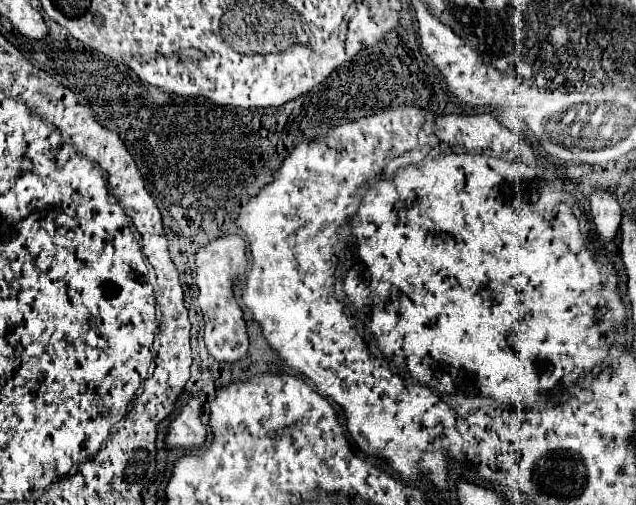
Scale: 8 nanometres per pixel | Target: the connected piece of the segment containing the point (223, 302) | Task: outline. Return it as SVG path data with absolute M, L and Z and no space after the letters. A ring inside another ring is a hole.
M238 235L218 237L196 253L198 265L198 303L204 313L204 343L208 355L218 363L236 363L248 355L248 333L246 323L242 319L242 309L238 307L232 283L238 273L246 271L246 241Z

